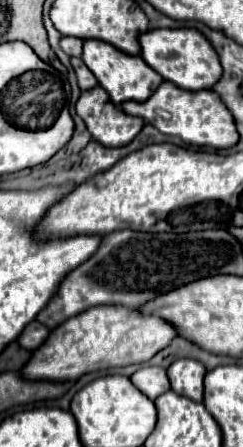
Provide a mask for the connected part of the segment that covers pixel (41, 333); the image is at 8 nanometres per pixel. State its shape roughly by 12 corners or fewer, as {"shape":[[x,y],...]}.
{"shape":[[40,321],[18,337],[24,349],[34,351],[46,341],[50,329]]}

